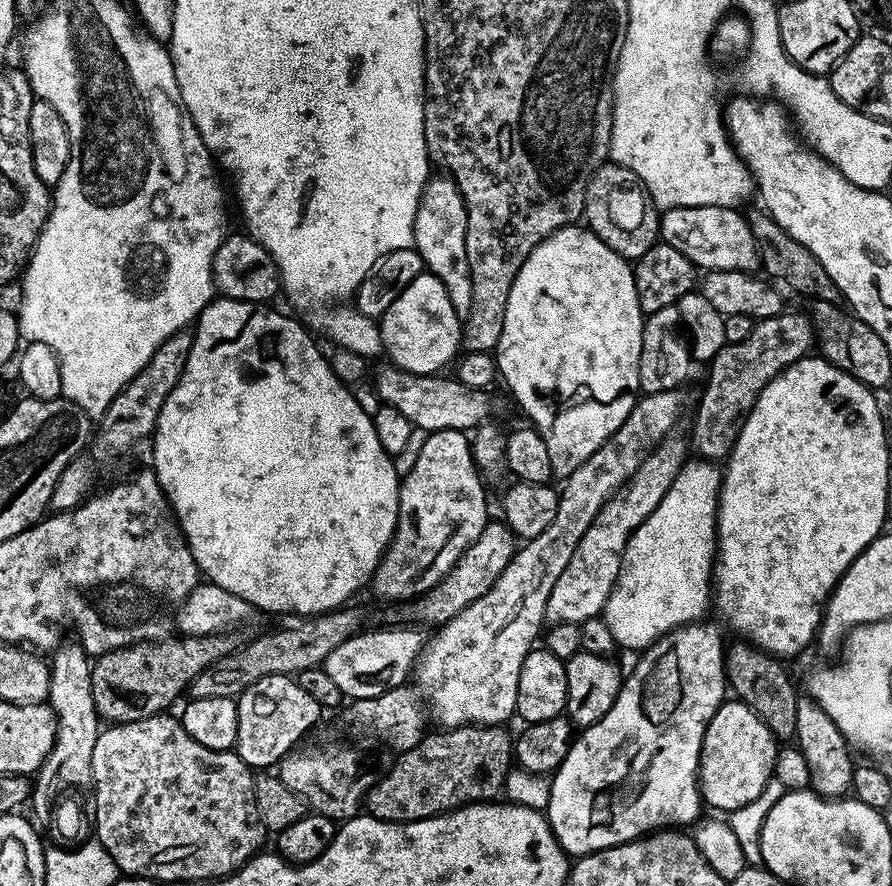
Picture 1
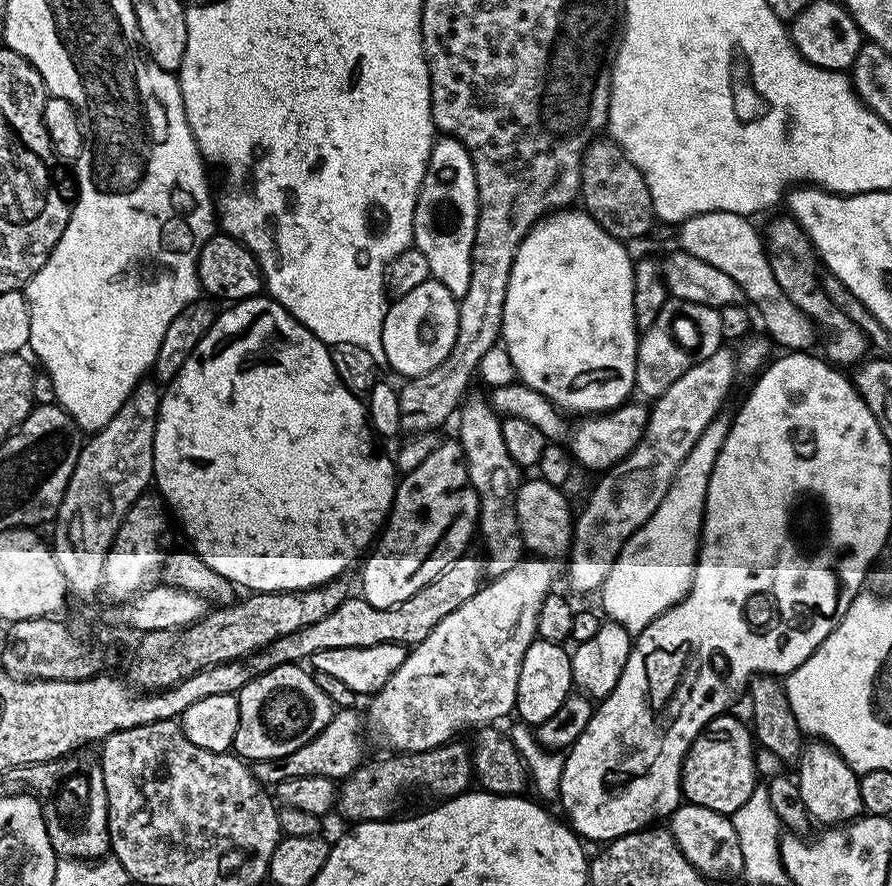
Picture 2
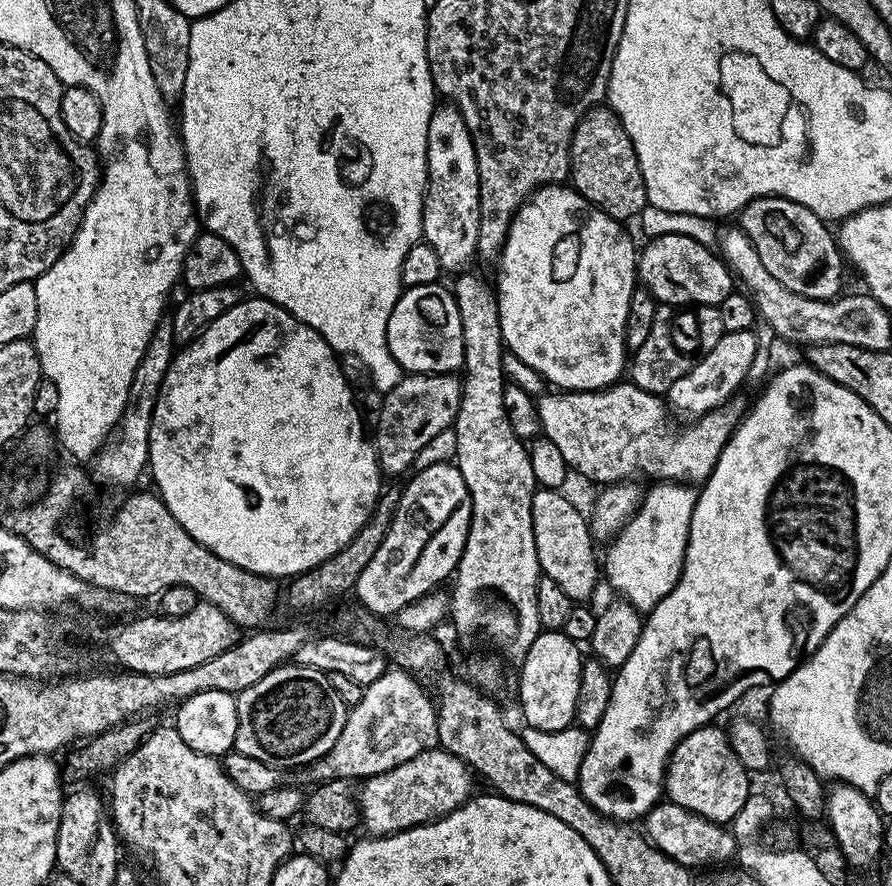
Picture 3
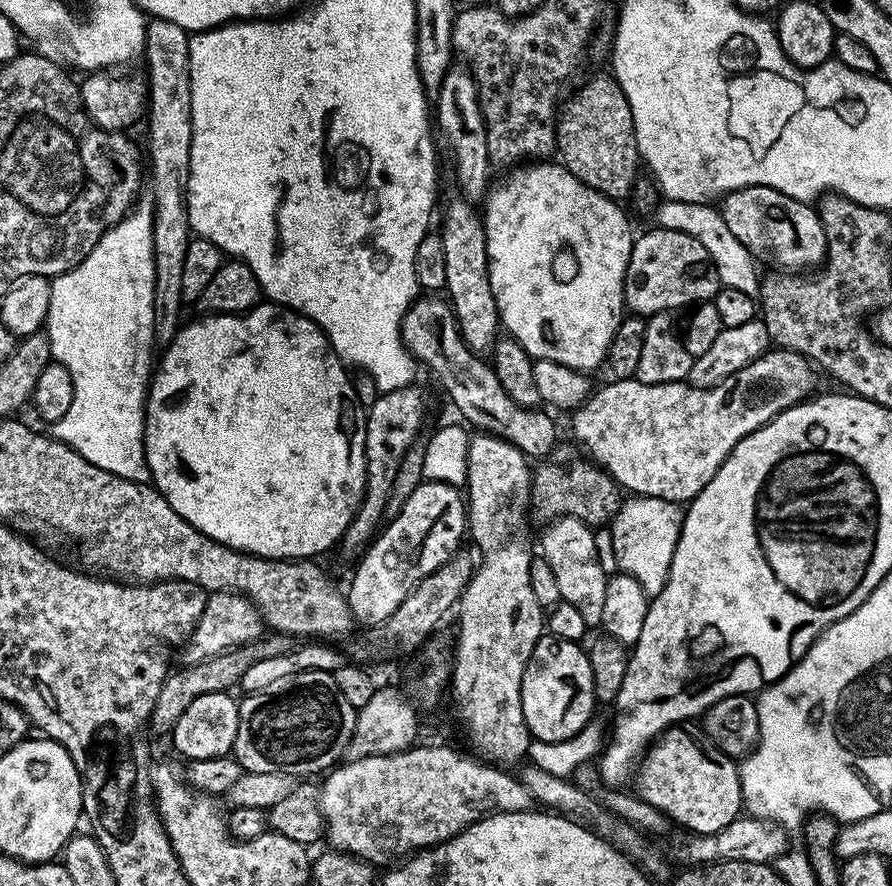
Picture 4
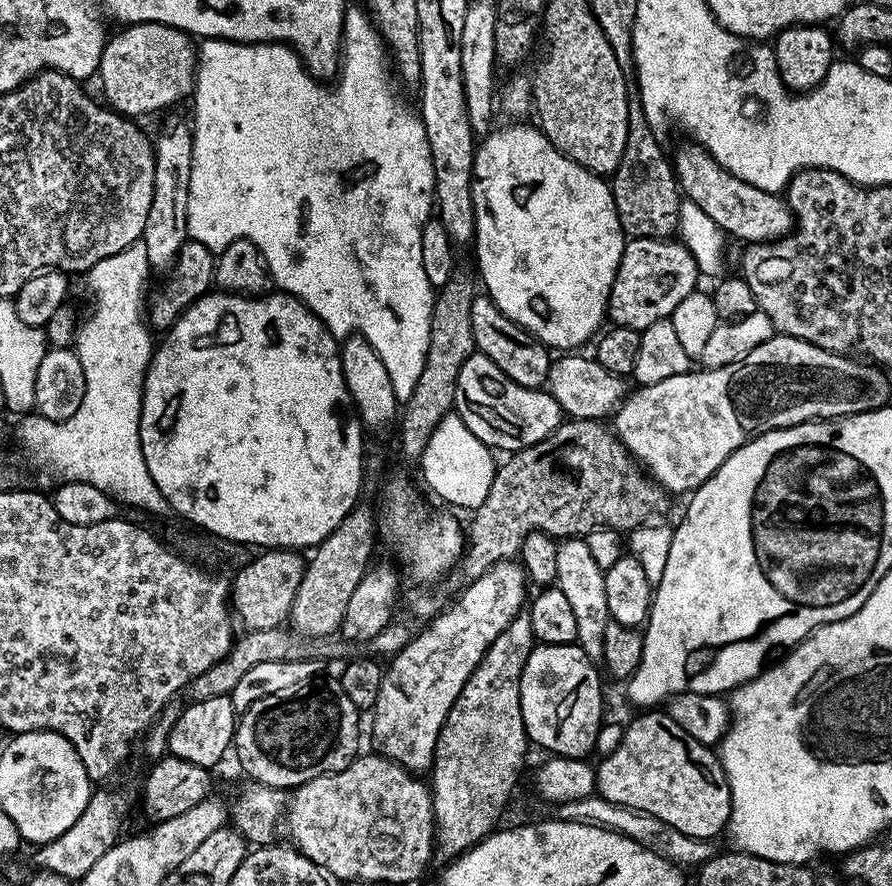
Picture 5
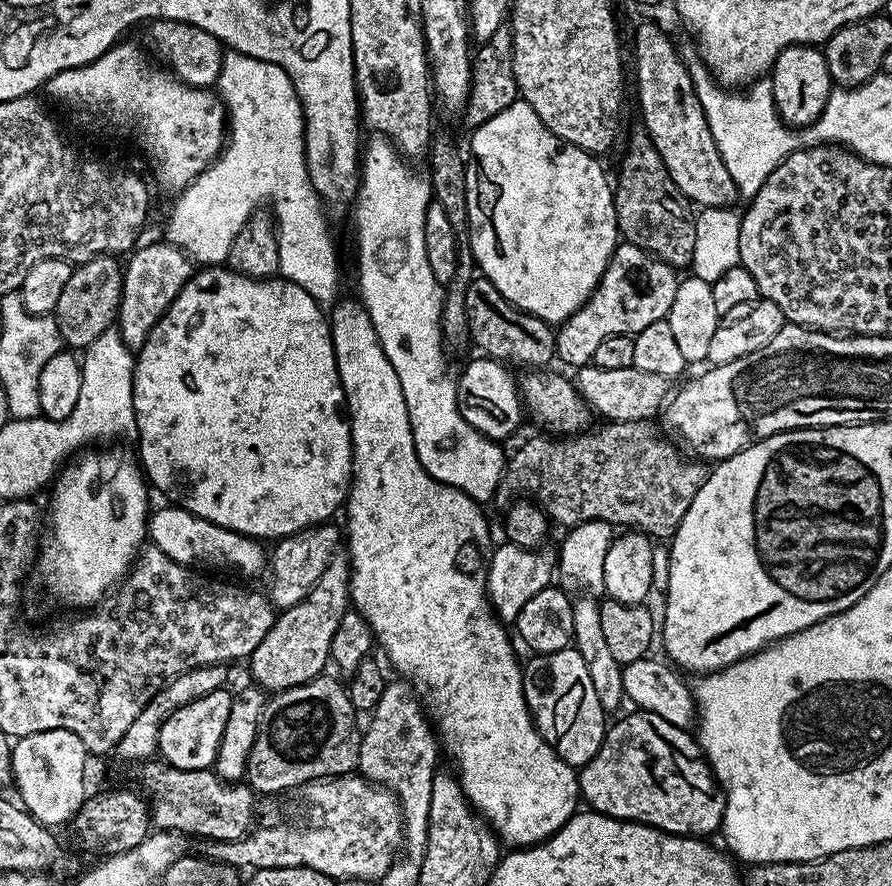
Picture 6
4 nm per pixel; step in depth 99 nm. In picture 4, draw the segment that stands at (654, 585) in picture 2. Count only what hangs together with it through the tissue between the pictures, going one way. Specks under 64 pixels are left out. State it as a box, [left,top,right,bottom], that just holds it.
[595,496,684,582]

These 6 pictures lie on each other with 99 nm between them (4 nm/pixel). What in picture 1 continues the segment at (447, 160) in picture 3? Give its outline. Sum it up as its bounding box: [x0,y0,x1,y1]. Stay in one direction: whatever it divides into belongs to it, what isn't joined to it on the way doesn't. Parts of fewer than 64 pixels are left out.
[412,175,472,318]

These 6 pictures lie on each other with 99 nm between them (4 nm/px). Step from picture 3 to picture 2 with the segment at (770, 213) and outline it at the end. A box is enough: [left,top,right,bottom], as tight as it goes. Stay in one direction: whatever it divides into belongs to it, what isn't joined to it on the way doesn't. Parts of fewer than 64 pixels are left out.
[766,215,870,368]

